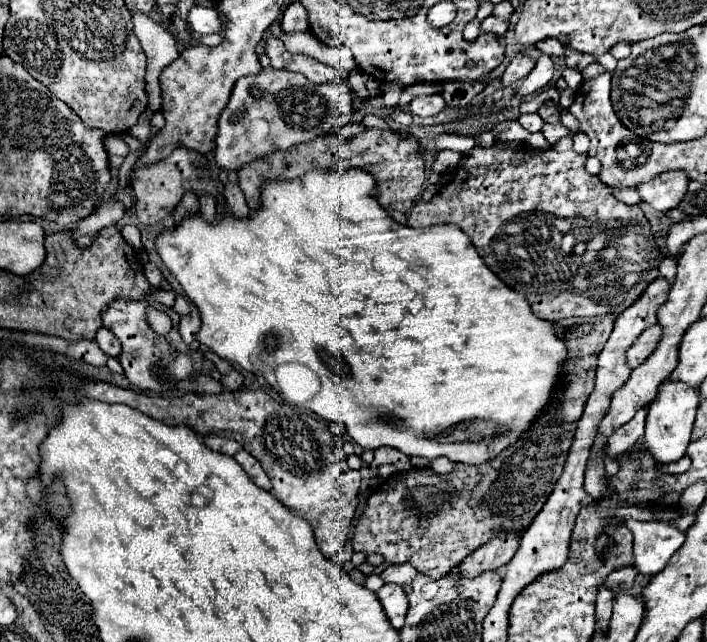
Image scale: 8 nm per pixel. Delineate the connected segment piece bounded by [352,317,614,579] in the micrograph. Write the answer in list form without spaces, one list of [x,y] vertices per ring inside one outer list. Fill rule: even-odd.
[[[590,317],[586,323],[568,325],[560,337],[574,341],[562,385],[552,405],[534,425],[494,461],[482,465],[456,463],[450,475],[414,469],[384,479],[370,495],[364,515],[354,529],[354,551],[380,553],[386,563],[412,563],[420,573],[440,579],[458,567],[474,549],[504,531],[522,535],[540,513],[554,483],[562,475],[576,423],[594,389],[598,355],[614,327],[614,317]]]

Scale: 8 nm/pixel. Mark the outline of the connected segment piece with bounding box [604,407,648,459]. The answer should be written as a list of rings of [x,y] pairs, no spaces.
[[[646,407],[640,409],[632,421],[628,421],[626,425],[622,425],[620,429],[616,429],[614,435],[610,435],[604,451],[608,457],[618,459],[622,453],[626,453],[626,449],[630,449],[638,439],[642,439],[644,435],[644,421],[646,421]]]

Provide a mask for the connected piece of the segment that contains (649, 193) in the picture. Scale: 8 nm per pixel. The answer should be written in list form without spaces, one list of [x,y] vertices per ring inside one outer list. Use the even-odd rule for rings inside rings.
[[[668,171],[668,173],[662,173],[660,177],[640,185],[636,189],[640,193],[640,197],[652,205],[656,211],[670,211],[670,209],[676,209],[686,191],[688,191],[688,183],[686,183],[686,173],[682,171]]]

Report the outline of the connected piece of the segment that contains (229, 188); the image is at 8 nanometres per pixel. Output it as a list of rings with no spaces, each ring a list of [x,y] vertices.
[[[226,183],[224,185],[224,199],[226,199],[226,203],[230,207],[230,213],[234,217],[246,219],[250,215],[246,199],[244,199],[244,195],[242,195],[242,191],[240,191],[240,187],[236,183]]]

